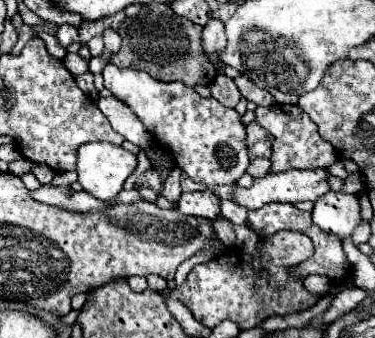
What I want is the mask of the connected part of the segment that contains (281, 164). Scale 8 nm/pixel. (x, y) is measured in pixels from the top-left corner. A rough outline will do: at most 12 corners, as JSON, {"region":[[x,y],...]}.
{"region":[[298,105],[258,107],[274,135],[270,173],[338,159]]}

